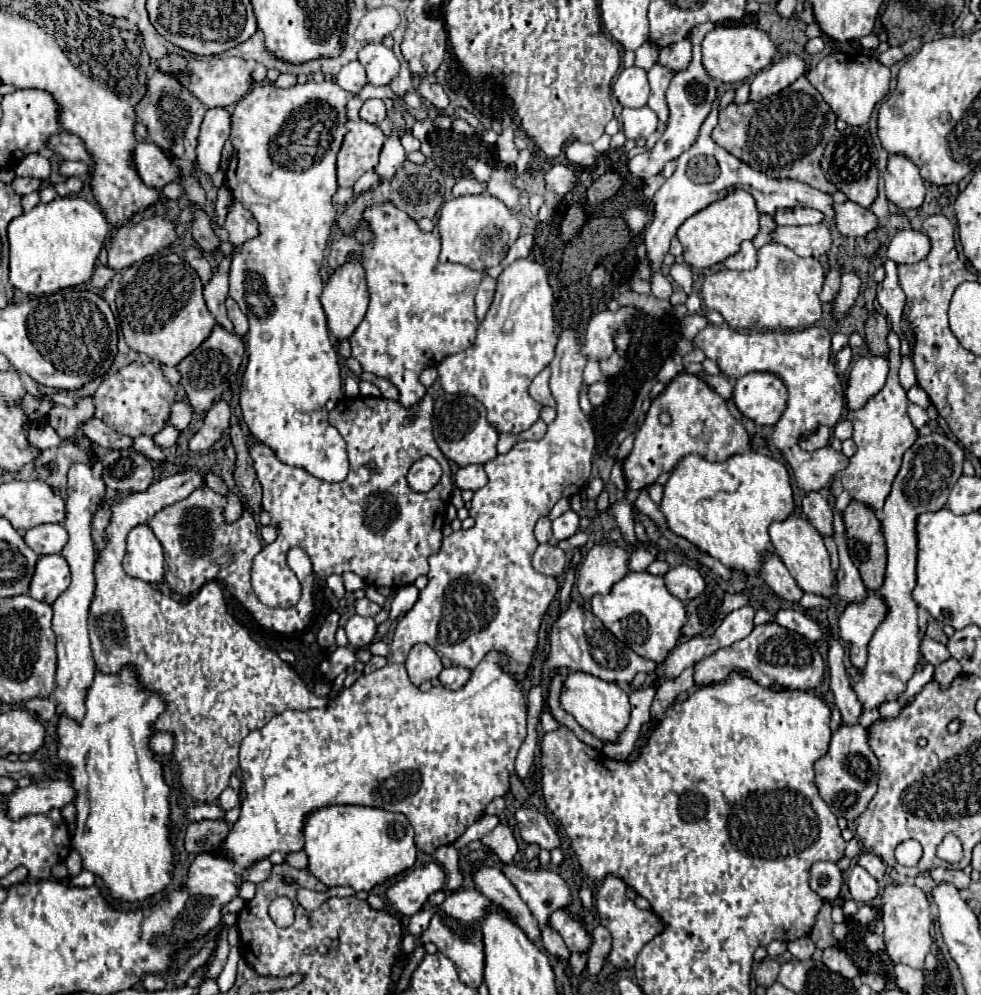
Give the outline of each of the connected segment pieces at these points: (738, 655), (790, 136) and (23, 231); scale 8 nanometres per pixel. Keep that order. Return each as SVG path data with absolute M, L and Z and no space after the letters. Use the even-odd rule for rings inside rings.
M776 622L754 626L750 636L698 662L694 666L694 680L698 686L706 686L710 682L720 682L722 678L726 678L726 674L734 670L742 670L744 674L750 674L756 682L760 682L762 686L770 686L776 690L780 688L814 690L824 682L824 660L818 648L802 634L790 632L788 628L782 628Z
M808 82L808 86L788 86L762 102L726 106L712 130L712 140L754 170L764 172L768 178L790 178L834 194L836 186L826 180L820 168L820 158L834 132L836 114L824 102L822 94Z
M66 196L48 204L38 204L30 212L14 218L8 226L12 286L24 294L44 296L88 282L108 232L110 226L100 206L80 196Z

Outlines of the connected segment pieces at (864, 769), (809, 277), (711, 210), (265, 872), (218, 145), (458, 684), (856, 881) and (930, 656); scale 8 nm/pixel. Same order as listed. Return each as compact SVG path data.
M842 724L832 734L828 754L816 762L816 784L820 796L838 818L854 822L870 804L878 786L878 758L868 744L868 730L858 726Z
M770 242L758 250L758 266L746 272L738 270L720 270L704 278L702 284L702 300L708 310L716 310L724 316L724 320L736 330L796 330L812 326L820 320L822 302L818 298L824 286L824 268L816 258L800 258L790 248L782 244Z
M734 190L726 194L722 200L712 202L704 210L690 216L676 232L676 238L680 240L684 248L684 260L692 268L710 268L718 262L724 262L728 256L738 252L738 246L744 240L752 240L758 234L758 210L754 198L746 194L744 190Z
M270 860L256 862L254 866L250 866L250 870L246 870L246 874L244 874L244 880L246 880L246 882L260 884L260 882L264 882L264 880L270 876L270 870L272 870L272 864L270 864Z
M210 108L206 110L200 138L198 138L198 164L206 174L214 174L220 164L220 152L224 142L230 136L230 112L228 108Z
M454 666L454 668L444 668L444 670L440 672L438 680L440 680L440 684L446 686L448 690L460 690L460 688L470 680L470 670L458 668L458 666Z
M854 866L850 870L850 878L848 878L848 888L850 888L850 894L856 902L864 902L864 904L870 904L876 896L878 896L878 882L874 876L870 876L862 866Z
M922 634L920 652L922 652L922 656L926 658L926 662L930 662L932 666L938 666L938 664L942 664L944 660L948 660L948 658L950 658L948 648L946 648L944 644L940 644L940 642L932 640L932 638L928 638L926 634Z

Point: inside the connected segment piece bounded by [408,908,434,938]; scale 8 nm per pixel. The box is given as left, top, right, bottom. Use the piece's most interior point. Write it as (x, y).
(418, 922)

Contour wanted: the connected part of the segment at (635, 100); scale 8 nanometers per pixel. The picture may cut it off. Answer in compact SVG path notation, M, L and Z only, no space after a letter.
M638 66L624 68L618 74L612 90L614 90L614 94L622 106L630 106L630 108L646 106L648 92L650 92L646 70L638 68Z

